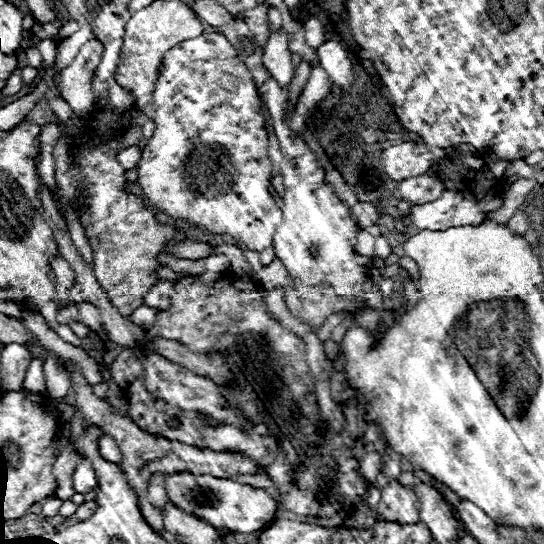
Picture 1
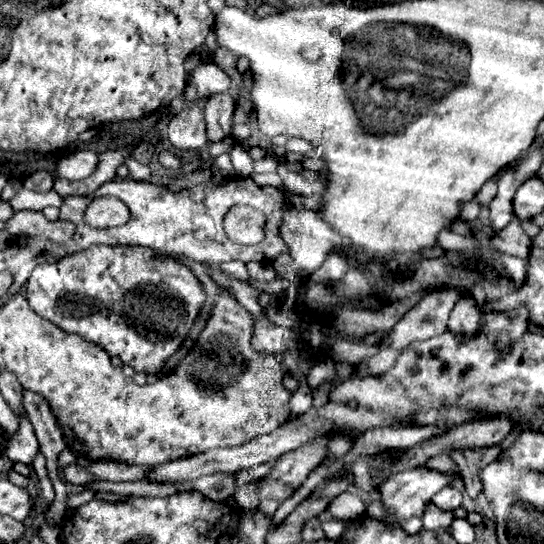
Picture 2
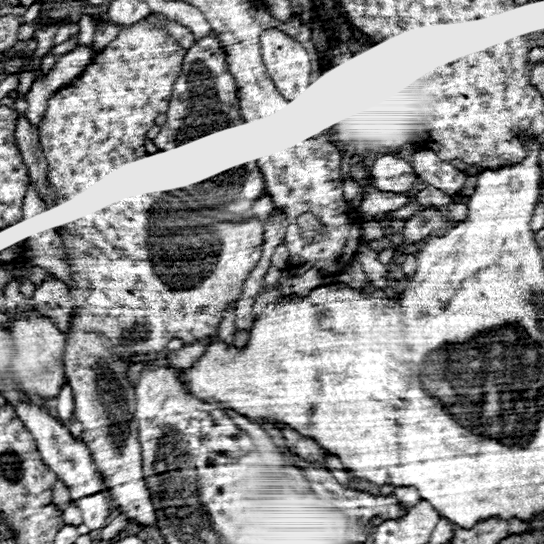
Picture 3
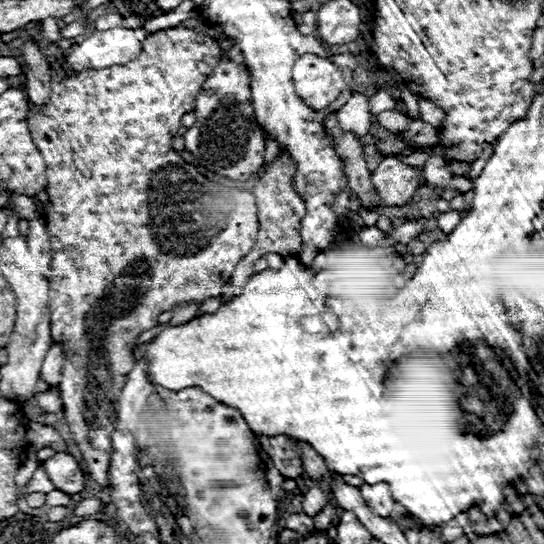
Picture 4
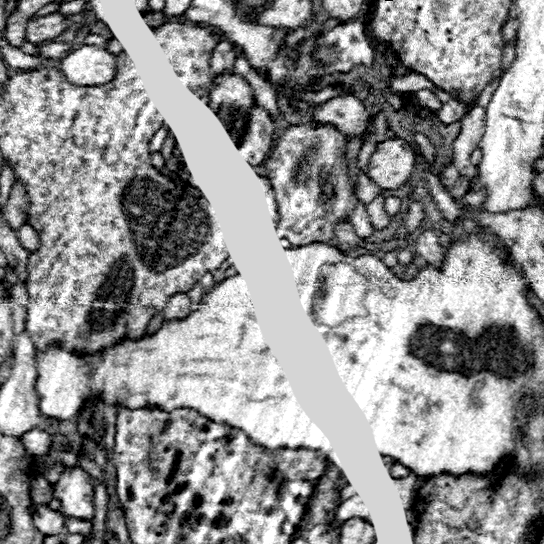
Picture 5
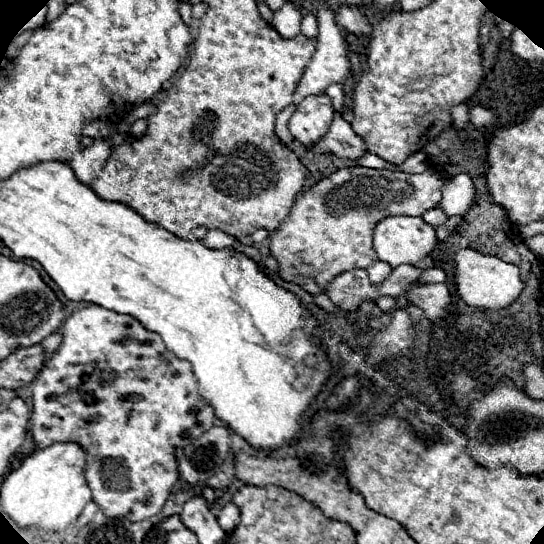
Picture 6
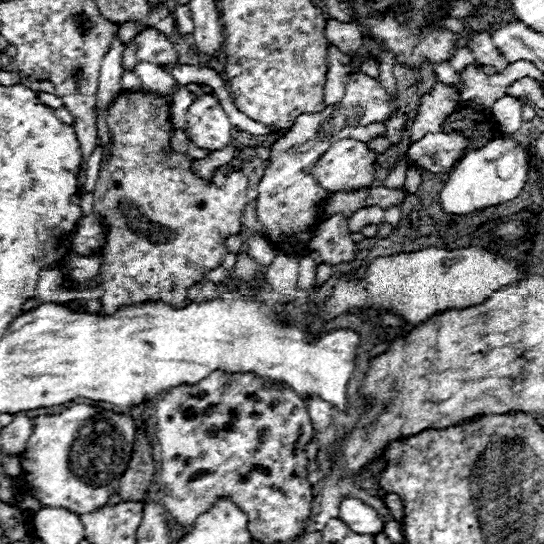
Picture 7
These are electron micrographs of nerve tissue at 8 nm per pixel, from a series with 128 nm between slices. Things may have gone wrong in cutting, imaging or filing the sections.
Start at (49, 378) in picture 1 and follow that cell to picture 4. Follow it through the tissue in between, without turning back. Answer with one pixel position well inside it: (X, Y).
(51, 371)

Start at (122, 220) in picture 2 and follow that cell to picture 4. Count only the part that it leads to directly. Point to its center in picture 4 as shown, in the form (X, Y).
(318, 83)

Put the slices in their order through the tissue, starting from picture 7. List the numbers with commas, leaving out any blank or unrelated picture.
7, 6, 5, 4, 3, 2, 1

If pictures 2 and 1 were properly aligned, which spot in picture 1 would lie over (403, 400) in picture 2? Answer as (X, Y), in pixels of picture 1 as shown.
(171, 425)

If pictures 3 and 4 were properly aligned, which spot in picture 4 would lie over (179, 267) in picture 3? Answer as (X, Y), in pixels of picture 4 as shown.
(174, 236)

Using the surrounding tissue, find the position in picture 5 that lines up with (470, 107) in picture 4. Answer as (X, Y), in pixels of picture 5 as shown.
(462, 84)

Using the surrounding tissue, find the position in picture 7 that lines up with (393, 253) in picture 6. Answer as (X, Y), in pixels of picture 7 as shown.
(358, 185)

